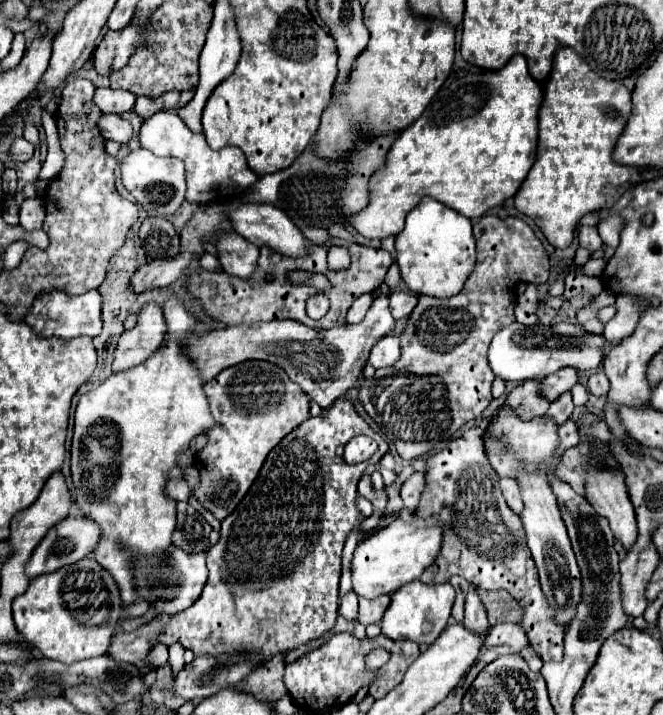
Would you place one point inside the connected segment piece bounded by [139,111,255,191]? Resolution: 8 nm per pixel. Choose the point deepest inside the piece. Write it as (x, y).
(165, 133)

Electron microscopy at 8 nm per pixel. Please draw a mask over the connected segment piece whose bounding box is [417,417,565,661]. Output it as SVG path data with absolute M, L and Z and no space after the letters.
M489 417L483 419L479 425L475 425L473 429L467 429L461 437L453 439L443 451L439 451L427 459L427 473L425 473L427 489L423 491L421 503L417 507L417 515L421 515L421 517L439 515L445 531L443 531L441 553L435 559L435 563L425 569L425 573L421 575L421 581L423 583L445 583L451 575L461 575L469 583L473 583L481 589L487 589L487 591L507 589L525 611L521 625L527 631L529 645L537 651L537 655L543 661L559 661L563 657L565 629L559 629L559 625L555 625L551 621L553 611L547 605L547 599L543 597L543 591L539 587L537 569L535 569L531 553L525 545L525 531L523 531L521 519L515 513L511 513L511 509L503 501L503 495L499 489L499 477L497 477L495 469L491 465L487 465L487 457L483 455L483 433L487 431L487 425L489 425Z

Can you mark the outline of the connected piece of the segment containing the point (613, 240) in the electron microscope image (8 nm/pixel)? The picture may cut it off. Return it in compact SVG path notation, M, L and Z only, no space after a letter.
M607 217L597 225L599 235L601 235L601 239L607 247L617 247L619 245L621 227L623 227L623 219L619 219L619 217Z

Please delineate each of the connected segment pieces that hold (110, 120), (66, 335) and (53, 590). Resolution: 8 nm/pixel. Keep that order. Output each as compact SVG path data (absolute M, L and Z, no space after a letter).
M103 115L99 119L99 129L105 139L113 139L121 143L129 143L131 137L135 135L131 123L119 115Z
M63 291L41 293L23 321L43 337L59 337L63 341L71 341L81 335L95 337L101 333L101 295L99 291L87 291L83 295L67 295Z
M85 557L77 565L63 567L55 573L49 573L47 577L37 577L29 583L27 591L19 595L19 599L13 601L13 619L19 635L37 651L43 653L47 659L55 659L61 663L77 663L83 659L99 657L107 653L107 647L111 643L111 637L115 633L117 621L121 619L121 597L115 581L111 575L91 557Z

